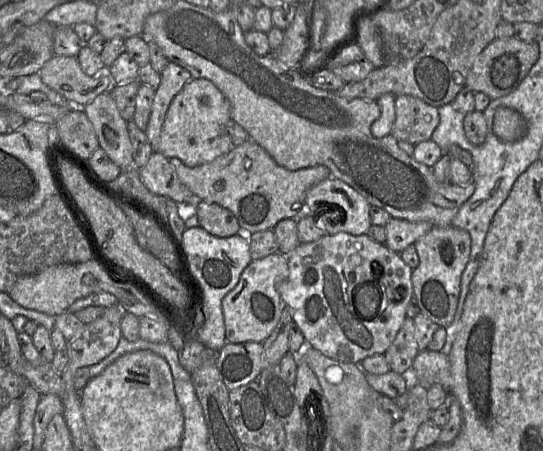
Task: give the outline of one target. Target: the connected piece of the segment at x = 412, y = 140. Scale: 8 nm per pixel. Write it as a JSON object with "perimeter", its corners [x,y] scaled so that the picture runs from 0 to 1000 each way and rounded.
{"perimeter":[[[757,211],[729,213],[727,266],[720,297],[731,310],[759,322],[794,310],[807,275],[807,237],[794,235]]]}

